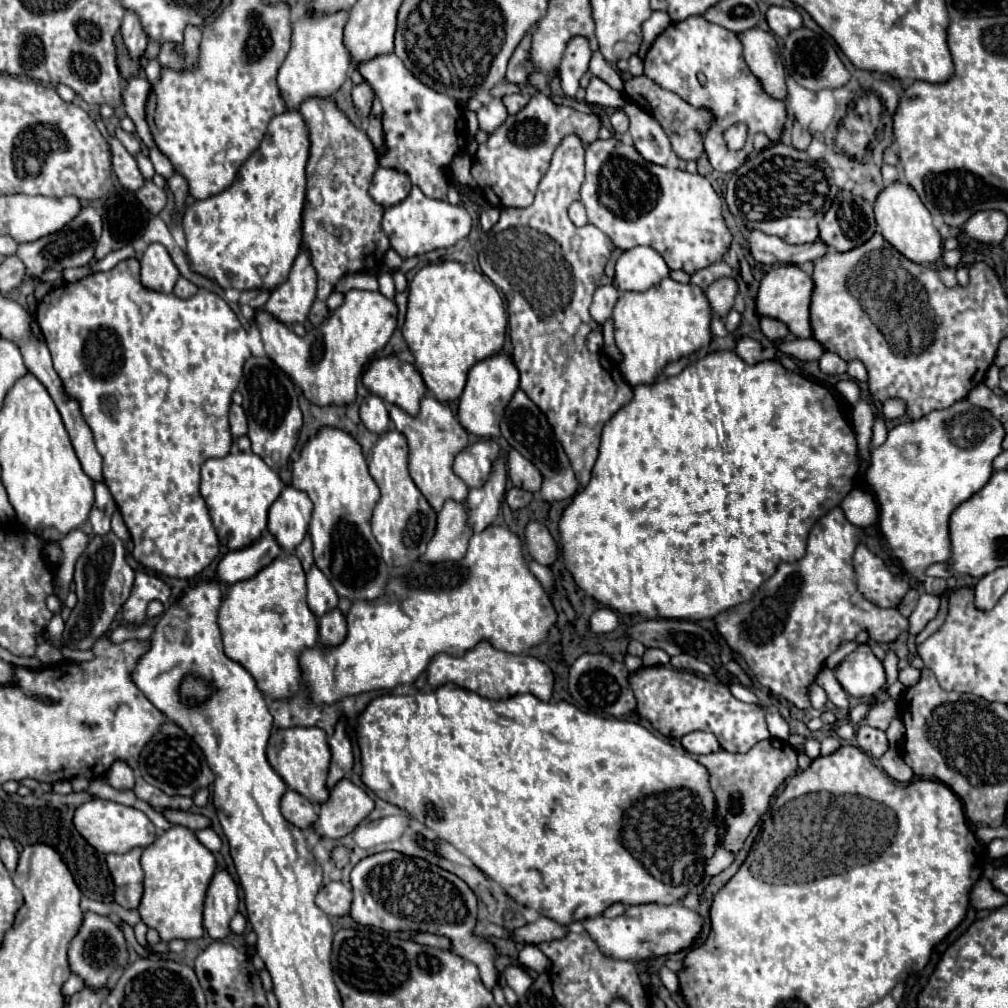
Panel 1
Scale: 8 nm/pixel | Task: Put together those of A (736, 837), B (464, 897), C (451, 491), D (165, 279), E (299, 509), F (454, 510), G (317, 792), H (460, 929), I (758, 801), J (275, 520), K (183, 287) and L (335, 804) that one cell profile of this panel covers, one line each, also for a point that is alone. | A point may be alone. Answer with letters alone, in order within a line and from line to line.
A I
B H
C
D
E J
F
G
K
L

